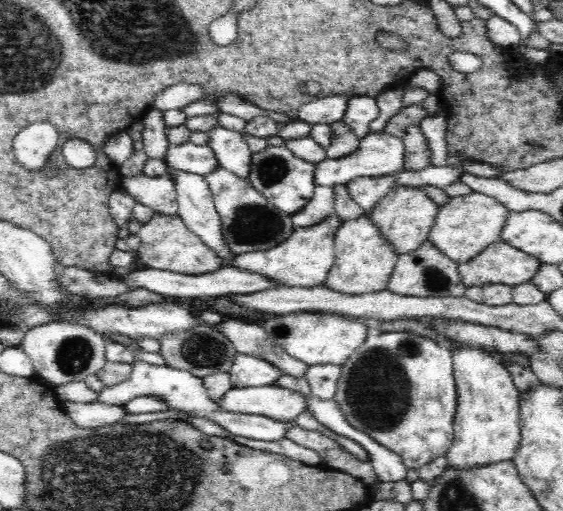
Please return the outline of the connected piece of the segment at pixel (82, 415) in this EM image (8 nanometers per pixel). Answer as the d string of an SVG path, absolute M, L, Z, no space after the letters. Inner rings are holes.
M59 401L62 410L82 428L100 428L122 422L128 411L124 405L107 405L102 402L75 403L72 401Z

